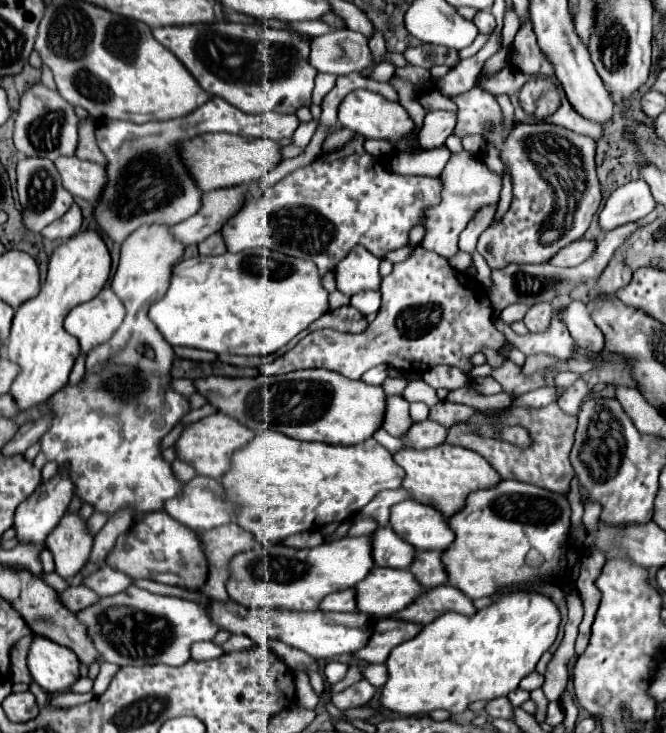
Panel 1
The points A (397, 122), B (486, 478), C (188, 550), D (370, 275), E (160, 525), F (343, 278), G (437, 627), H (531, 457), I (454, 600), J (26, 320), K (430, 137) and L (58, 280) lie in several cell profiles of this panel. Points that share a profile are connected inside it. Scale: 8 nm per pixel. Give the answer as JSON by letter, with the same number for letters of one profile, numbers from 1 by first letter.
{"A":1,"B":2,"C":3,"D":4,"E":3,"F":4,"G":5,"H":6,"I":7,"J":8,"K":9,"L":8}

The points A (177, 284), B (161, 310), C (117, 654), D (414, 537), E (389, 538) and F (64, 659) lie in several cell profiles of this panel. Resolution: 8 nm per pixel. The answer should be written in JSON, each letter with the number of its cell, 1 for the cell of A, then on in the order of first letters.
{"A":1,"B":1,"C":2,"D":3,"E":4,"F":5}

